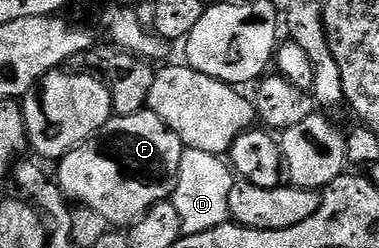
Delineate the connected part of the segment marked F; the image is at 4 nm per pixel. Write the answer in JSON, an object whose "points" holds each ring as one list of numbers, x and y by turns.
{"points":[[153,111,119,115,109,119,93,139,57,160,56,182,71,204,96,209,111,228,126,229,152,205,173,196,183,150,176,133]]}

